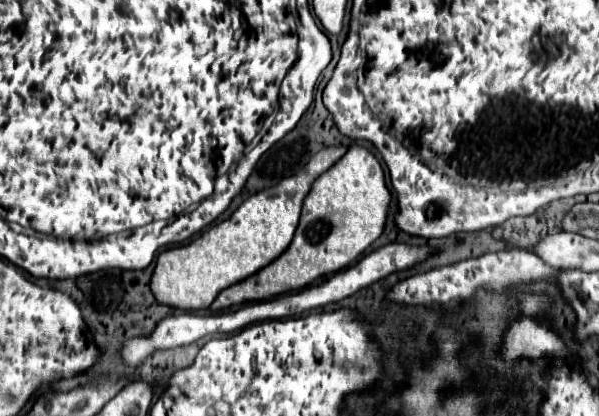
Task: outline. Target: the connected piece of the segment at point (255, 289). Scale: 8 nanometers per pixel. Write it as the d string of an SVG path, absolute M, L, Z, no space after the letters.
M351 145L345 157L325 171L325 175L315 179L309 195L305 197L295 237L285 253L245 281L221 291L211 305L211 311L229 309L233 305L241 305L243 301L263 301L287 291L297 291L321 275L345 269L383 233L389 197L391 193L385 187L379 161L365 147Z

